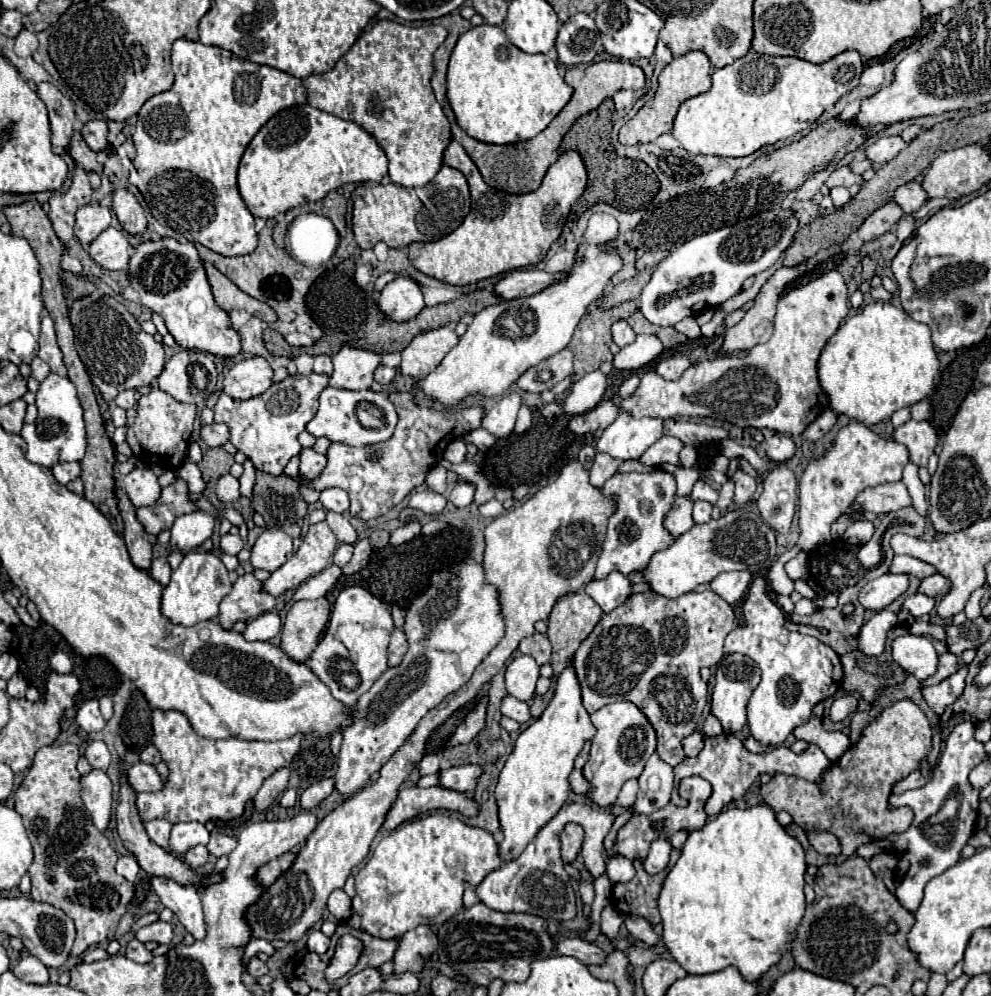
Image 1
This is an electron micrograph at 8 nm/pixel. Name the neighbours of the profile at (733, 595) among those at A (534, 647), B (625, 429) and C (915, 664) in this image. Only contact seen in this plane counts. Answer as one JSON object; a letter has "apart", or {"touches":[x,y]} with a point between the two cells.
{"A":"apart","B":"apart","C":"apart"}

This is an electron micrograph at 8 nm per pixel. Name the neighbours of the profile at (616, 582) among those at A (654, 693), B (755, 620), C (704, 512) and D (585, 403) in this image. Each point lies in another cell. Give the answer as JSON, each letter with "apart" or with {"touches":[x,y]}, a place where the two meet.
{"A":{"touches":[618,605]},"B":"apart","C":"apart","D":"apart"}

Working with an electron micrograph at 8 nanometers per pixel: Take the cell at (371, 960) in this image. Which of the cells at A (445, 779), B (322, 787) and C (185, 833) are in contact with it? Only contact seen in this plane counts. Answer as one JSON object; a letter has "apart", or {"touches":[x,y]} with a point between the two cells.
{"A":"apart","B":"apart","C":"apart"}

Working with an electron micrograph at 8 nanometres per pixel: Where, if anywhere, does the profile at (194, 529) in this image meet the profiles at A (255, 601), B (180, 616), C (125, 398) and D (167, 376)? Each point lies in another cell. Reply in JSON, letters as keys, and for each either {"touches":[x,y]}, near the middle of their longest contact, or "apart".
{"A":"apart","B":{"touches":[192,550]},"C":"apart","D":"apart"}

